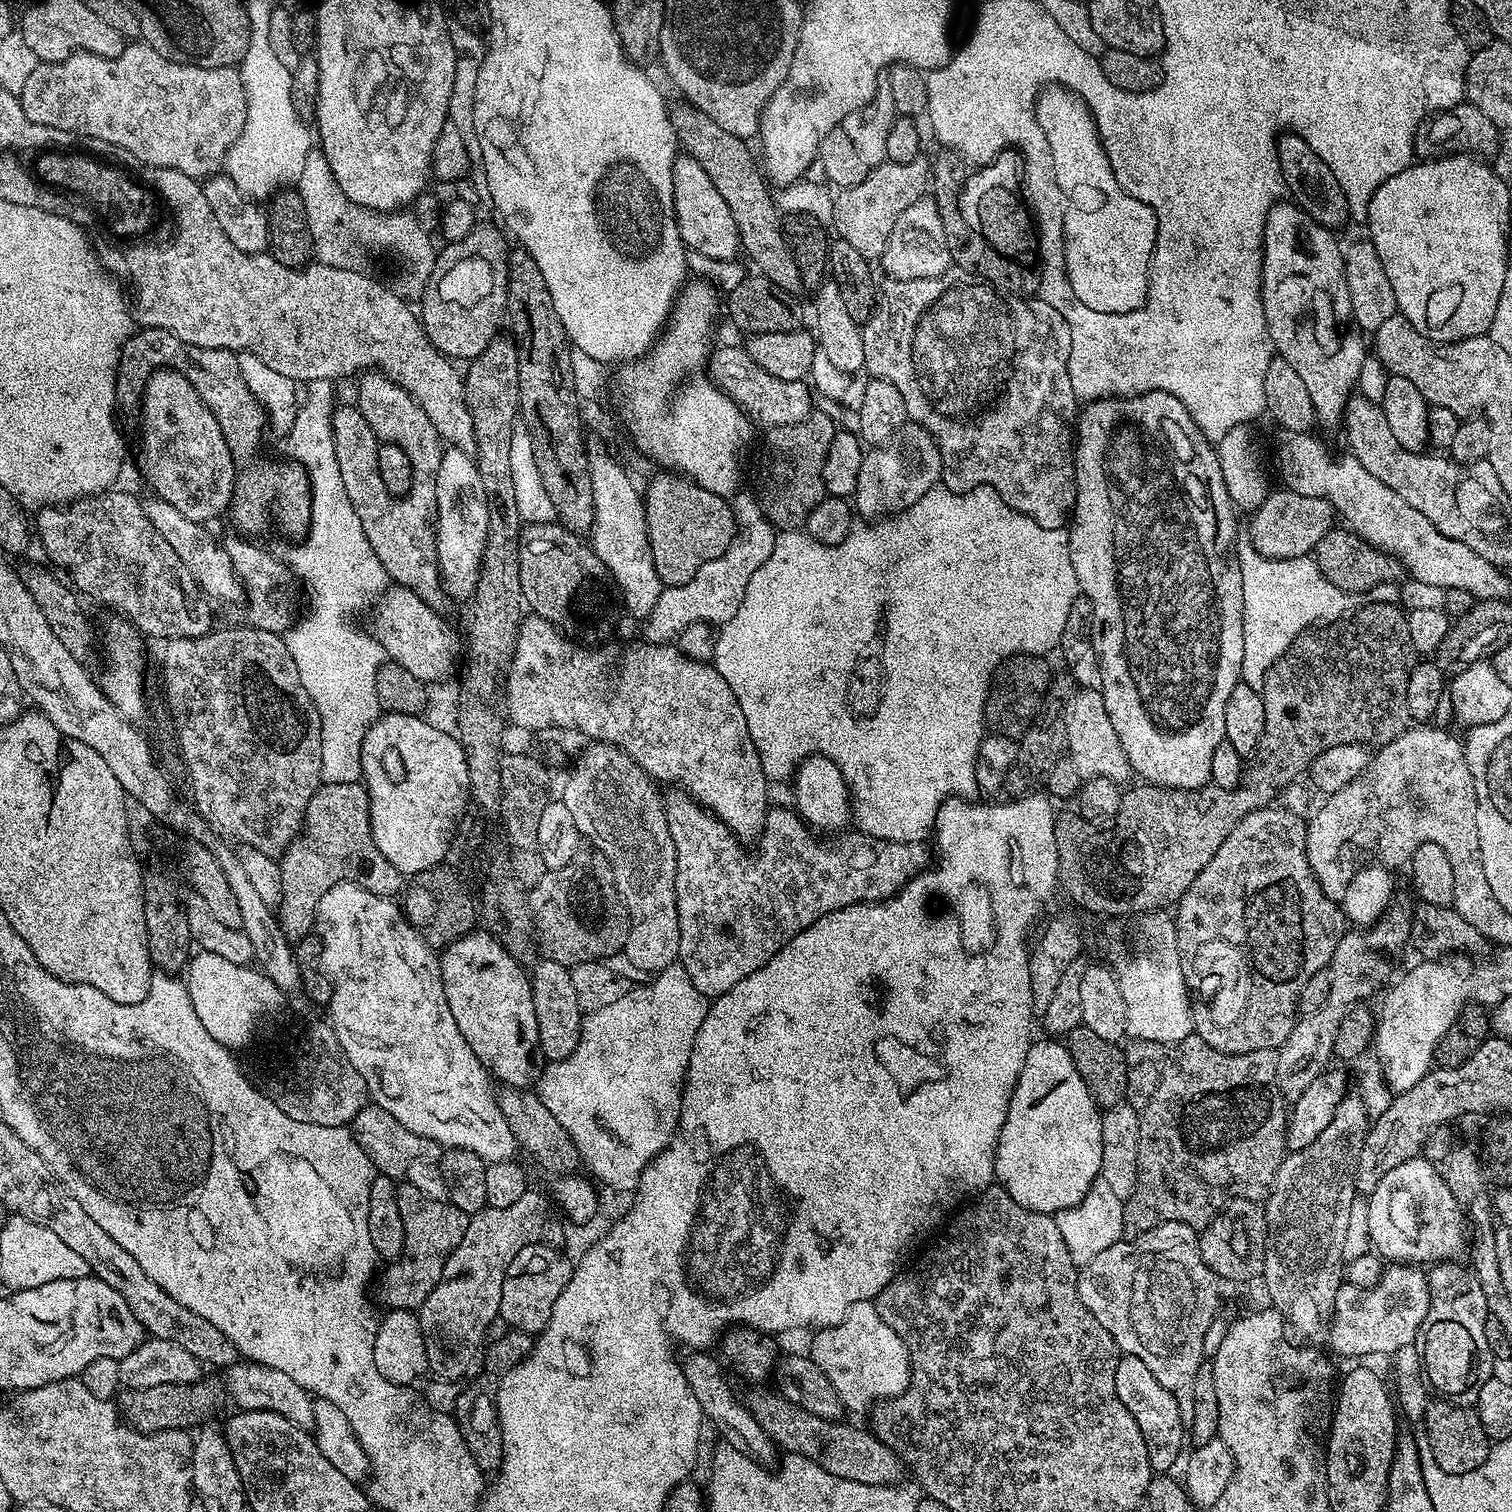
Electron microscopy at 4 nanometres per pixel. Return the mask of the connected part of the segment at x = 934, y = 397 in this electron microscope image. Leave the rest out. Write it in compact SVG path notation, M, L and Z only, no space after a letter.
M961 271L958 277L960 285L948 278L948 286L957 286L952 296L944 298L940 306L936 304L934 312L926 316L918 316L918 330L908 330L908 336L884 338L880 344L878 338L864 336L864 367L869 377L885 380L894 385L898 394L902 394L902 402L906 402L908 420L920 423L936 440L936 444L944 450L944 459L948 460L948 484L955 489L967 489L973 492L976 488L992 488L1014 511L1028 516L1035 524L1046 530L1058 530L1069 523L1076 507L1076 461L1074 459L1074 421L1078 416L1078 401L1074 394L1074 386L1070 386L1070 350L1072 349L1072 326L1054 306L1050 306L1043 298L1021 298L1019 296L1001 295L991 284L981 282L971 272Z

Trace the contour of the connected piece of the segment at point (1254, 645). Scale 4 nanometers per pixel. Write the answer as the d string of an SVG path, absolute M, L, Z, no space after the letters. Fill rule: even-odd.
M1308 556L1256 563L1260 564L1244 562L1240 566L1244 607L1244 657L1240 678L1243 683L1260 690L1270 666L1286 654L1295 640L1313 626L1335 622L1345 615L1346 596L1318 570L1315 559Z

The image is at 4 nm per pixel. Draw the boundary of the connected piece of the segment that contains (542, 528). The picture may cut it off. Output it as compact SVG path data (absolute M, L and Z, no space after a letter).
M559 522L521 527L520 581L525 605L537 617L592 646L595 640L606 639L616 628L618 589L602 558L580 540L583 539L577 533Z

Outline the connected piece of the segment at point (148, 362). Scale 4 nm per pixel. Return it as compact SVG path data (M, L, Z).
M141 327L139 330L133 331L132 337L125 342L119 359L116 361L116 408L119 411L122 410L126 415L132 417L139 413L146 382L153 371L158 368L172 368L178 374L185 376L194 386L194 390L198 390L198 398L202 398L202 402L206 402L210 414L214 414L214 418L218 418L218 426L222 426L226 446L230 446L230 454L238 469L230 505L232 524L237 528L233 529L245 537L256 538L259 532L264 532L271 526L273 520L282 535L296 536L292 538L303 537L307 533L308 527L312 525L312 487L308 471L288 458L276 461L263 460L262 457L256 456L260 452L260 439L264 436L264 428L266 432L266 413L264 405L254 398L250 386L246 386L246 382L238 370L236 353L225 348L194 346L182 342L182 338L178 338L166 330Z

